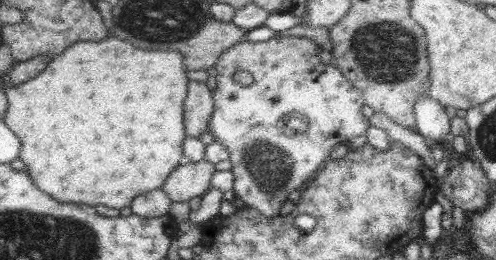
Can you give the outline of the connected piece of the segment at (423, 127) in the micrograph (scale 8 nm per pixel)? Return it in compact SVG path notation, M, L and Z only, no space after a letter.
M421 96L415 103L417 132L430 145L444 145L445 136L451 133L451 119L446 108L429 96Z

